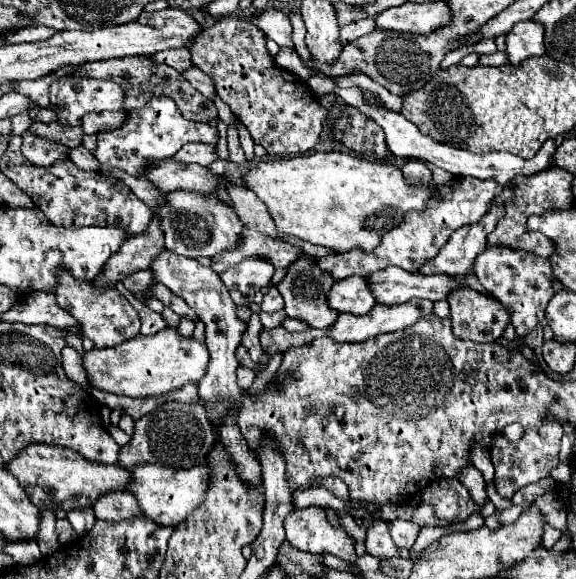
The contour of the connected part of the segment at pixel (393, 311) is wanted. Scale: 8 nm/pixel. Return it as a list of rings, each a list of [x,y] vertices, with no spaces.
[[[412,299],[400,305],[378,303],[368,315],[356,317],[340,313],[338,321],[330,327],[330,335],[338,343],[360,343],[380,333],[390,333],[414,325],[420,317],[430,315],[434,303],[428,299]]]

